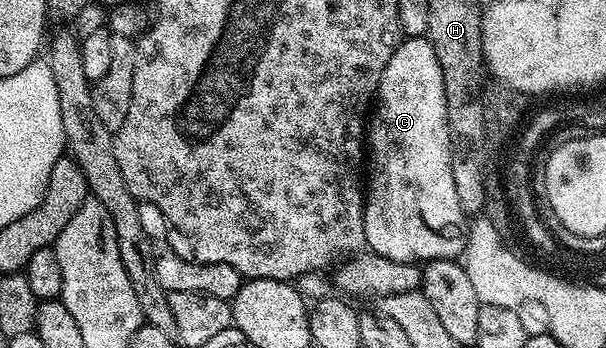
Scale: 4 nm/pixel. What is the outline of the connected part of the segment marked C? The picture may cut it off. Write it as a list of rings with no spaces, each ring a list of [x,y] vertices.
[[[406,37],[395,47],[392,59],[388,59],[388,67],[384,67],[376,94],[376,108],[368,125],[368,161],[364,227],[369,252],[388,260],[413,263],[457,258],[466,247],[468,229],[465,224],[462,226],[464,214],[460,197],[456,195],[456,183],[452,183],[444,75],[436,51],[426,37]]]

